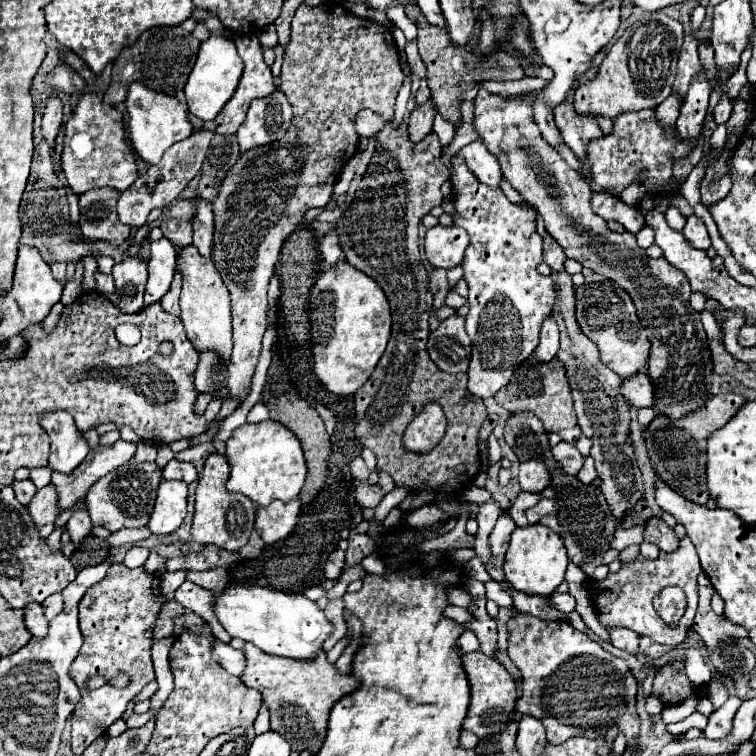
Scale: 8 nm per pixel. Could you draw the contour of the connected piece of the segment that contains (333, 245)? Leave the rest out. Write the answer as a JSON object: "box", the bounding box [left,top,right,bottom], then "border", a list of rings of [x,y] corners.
{"box":[321,232,345,264],"border":[[[331,232],[327,234],[321,242],[321,260],[327,262],[327,264],[337,264],[337,262],[343,262],[345,260],[345,254],[341,254],[341,246],[337,242],[337,232]]]}

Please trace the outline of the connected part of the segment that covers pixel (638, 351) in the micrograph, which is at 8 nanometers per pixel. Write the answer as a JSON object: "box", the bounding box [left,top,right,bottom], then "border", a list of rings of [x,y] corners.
{"box":[575,274,649,378],"border":[[[599,274],[587,276],[585,282],[575,288],[575,316],[583,334],[595,342],[601,362],[609,370],[621,378],[629,378],[645,368],[645,358],[649,356],[649,340],[639,324],[631,296],[621,286]]]}

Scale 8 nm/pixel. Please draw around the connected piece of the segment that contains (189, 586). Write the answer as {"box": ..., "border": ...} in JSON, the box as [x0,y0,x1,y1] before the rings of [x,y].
{"box":[175,580,231,644],"border":[[[185,580],[185,582],[177,588],[177,592],[175,592],[175,600],[177,600],[181,606],[185,606],[185,608],[193,610],[195,614],[199,614],[199,616],[211,626],[213,634],[215,634],[221,642],[225,642],[225,644],[231,642],[231,636],[227,634],[227,630],[221,626],[221,622],[217,620],[217,616],[215,616],[215,612],[213,612],[215,594],[213,594],[211,590],[205,590],[205,588],[201,588],[201,586]]]}

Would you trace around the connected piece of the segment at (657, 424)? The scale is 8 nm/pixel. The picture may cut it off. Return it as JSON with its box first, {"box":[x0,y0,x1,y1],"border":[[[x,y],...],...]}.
{"box":[643,394,747,504],"border":[[[719,394],[709,398],[709,404],[705,404],[703,410],[697,410],[697,414],[691,414],[689,418],[673,420],[673,418],[655,418],[649,428],[643,432],[647,452],[651,458],[651,464],[655,468],[655,474],[663,478],[677,494],[689,498],[695,504],[705,504],[709,500],[707,490],[707,438],[711,432],[719,430],[737,414],[737,410],[747,402],[741,394]]]}

